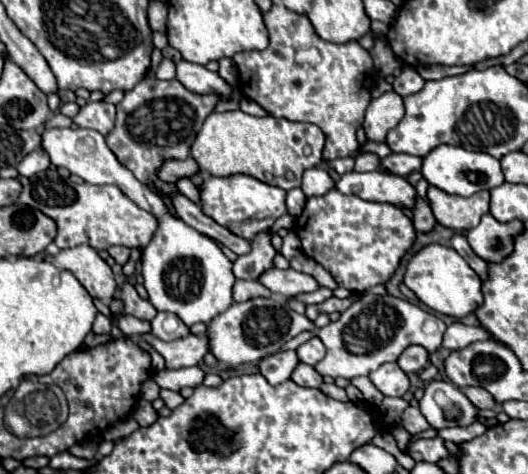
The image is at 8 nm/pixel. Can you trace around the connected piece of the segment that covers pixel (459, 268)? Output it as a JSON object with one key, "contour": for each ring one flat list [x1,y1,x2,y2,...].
{"contour":[[428,244,420,252,416,252,404,274,404,284,416,294,420,302,424,302,428,308,462,318,466,314,472,314,480,304,482,304,482,292,480,292,480,276,468,266,468,262,450,246,440,246,440,244]]}

